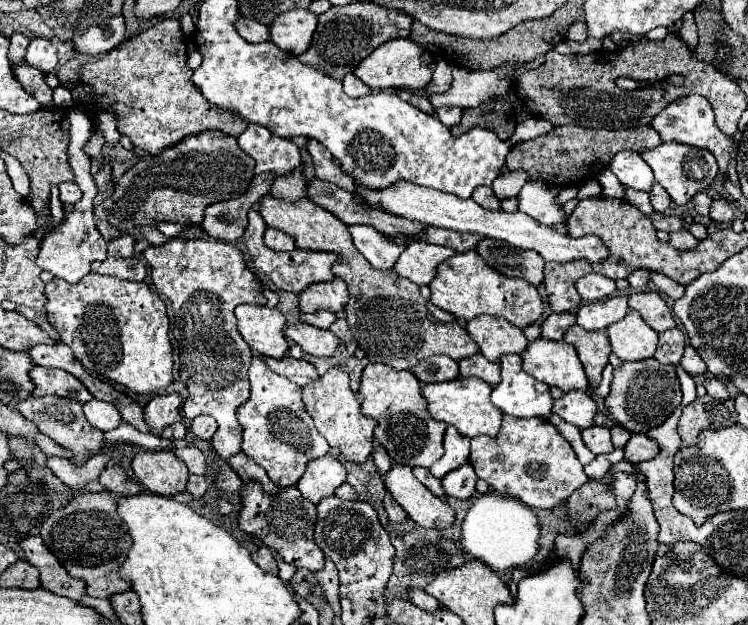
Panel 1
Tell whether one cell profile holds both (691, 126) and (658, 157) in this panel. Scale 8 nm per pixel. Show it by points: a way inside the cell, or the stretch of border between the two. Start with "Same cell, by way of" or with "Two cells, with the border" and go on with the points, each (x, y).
Two cells, with the border (662, 143), (679, 142), (680, 144), (687, 144), (688, 146), (693, 146), (694, 148), (709, 150), (716, 159), (719, 168), (719, 176)

